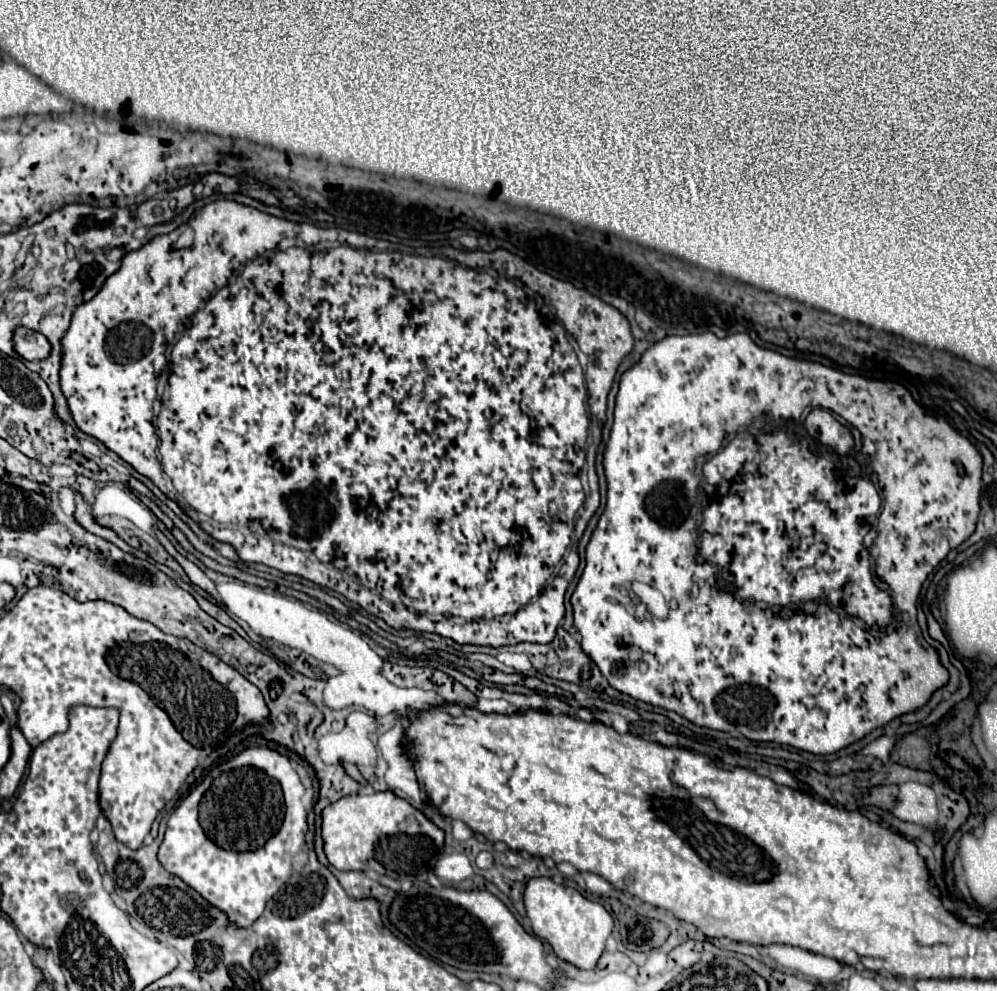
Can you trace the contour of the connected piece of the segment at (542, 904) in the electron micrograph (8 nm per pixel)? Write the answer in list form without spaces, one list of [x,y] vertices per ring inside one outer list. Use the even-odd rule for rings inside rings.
[[[545,876],[531,878],[527,882],[523,902],[531,920],[533,934],[547,940],[561,960],[585,970],[595,968],[599,956],[605,950],[605,940],[613,930],[613,918],[601,904],[591,902],[575,888],[555,884],[551,878]]]

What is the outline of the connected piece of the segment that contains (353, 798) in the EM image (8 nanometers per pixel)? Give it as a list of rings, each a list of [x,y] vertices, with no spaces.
[[[389,790],[375,792],[371,796],[351,794],[337,800],[337,804],[325,808],[321,828],[325,840],[325,854],[337,870],[375,870],[377,874],[385,874],[395,880],[411,880],[415,884],[427,880],[427,874],[433,870],[445,846],[445,832],[435,826],[423,812],[413,808],[407,800],[395,796]]]

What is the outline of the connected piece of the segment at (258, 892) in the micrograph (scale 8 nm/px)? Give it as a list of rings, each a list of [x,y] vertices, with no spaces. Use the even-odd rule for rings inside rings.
[[[249,746],[232,759],[222,762],[226,768],[253,766],[261,768],[267,775],[273,776],[285,794],[285,818],[279,828],[279,832],[265,842],[263,848],[255,852],[225,852],[217,848],[199,826],[197,820],[197,804],[203,796],[203,792],[209,789],[213,778],[217,776],[217,768],[212,768],[203,781],[197,783],[186,796],[179,802],[175,812],[171,814],[165,830],[165,838],[159,846],[159,862],[161,866],[173,874],[179,876],[183,882],[187,882],[193,890],[197,890],[205,900],[209,900],[213,906],[223,910],[229,920],[241,928],[251,926],[261,914],[267,904],[267,900],[287,882],[287,878],[293,872],[293,858],[301,852],[305,844],[307,834],[307,810],[301,802],[301,796],[305,794],[305,786],[299,780],[299,774],[292,769],[289,756],[281,754],[279,750],[273,750],[269,746]]]

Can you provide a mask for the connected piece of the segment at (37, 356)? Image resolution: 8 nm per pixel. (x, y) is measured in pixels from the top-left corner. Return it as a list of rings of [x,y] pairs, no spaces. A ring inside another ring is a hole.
[[[27,328],[15,330],[13,342],[15,342],[15,350],[25,360],[45,360],[49,356],[49,352],[51,352],[49,340],[43,334],[27,330]]]

